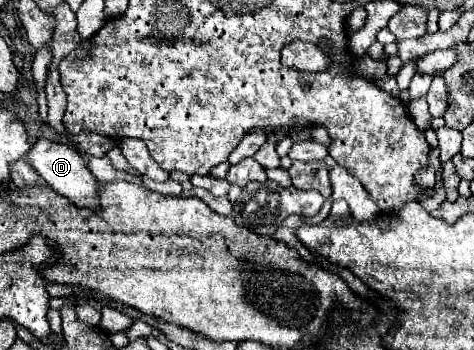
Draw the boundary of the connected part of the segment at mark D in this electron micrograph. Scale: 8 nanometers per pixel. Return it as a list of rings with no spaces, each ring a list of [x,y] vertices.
[[[40,138],[40,140],[36,140],[32,144],[32,148],[28,152],[28,164],[40,174],[40,178],[50,188],[54,188],[58,194],[66,196],[72,204],[76,204],[76,206],[88,206],[88,208],[98,206],[98,182],[92,176],[92,172],[88,170],[86,160],[76,152],[74,146]]]

